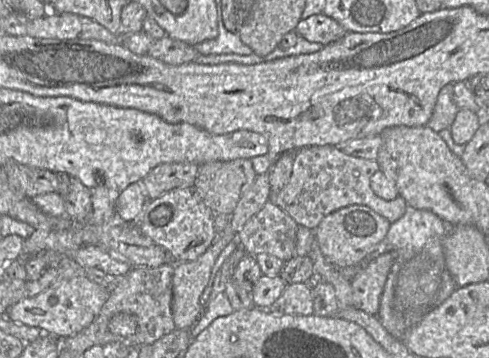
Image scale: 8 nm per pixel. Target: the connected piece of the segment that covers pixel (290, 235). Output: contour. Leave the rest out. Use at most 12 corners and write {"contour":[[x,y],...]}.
{"contour":[[269,199],[238,234],[246,254],[295,256],[297,222]]}

